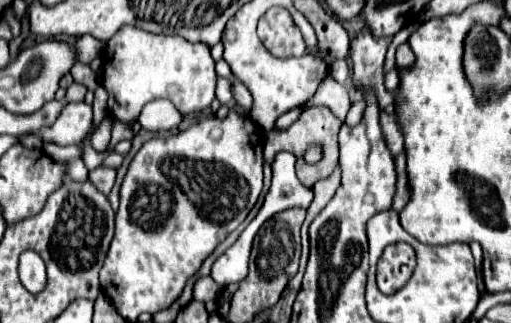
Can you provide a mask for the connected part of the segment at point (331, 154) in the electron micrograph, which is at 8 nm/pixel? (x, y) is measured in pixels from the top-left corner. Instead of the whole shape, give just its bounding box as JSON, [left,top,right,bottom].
[263,106,343,186]

